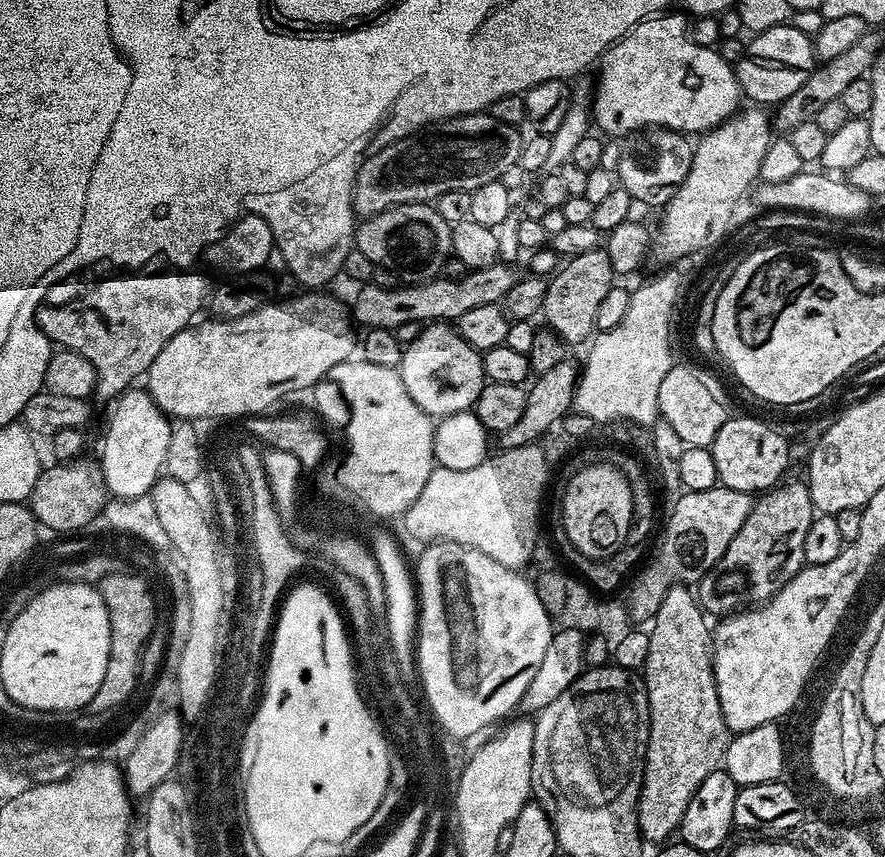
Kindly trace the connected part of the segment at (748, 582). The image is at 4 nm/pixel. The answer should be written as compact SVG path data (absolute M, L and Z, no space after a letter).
M781 483L779 486L763 493L753 503L752 512L742 522L742 530L734 534L730 546L726 546L726 554L718 561L718 566L711 569L698 581L698 601L705 613L713 612L716 618L724 618L745 606L756 606L769 600L804 564L804 543L806 530L810 530L814 519L812 499L808 493L807 483Z

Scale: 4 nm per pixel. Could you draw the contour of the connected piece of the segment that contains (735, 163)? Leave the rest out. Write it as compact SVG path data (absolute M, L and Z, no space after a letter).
M759 107L749 109L749 112L741 111L699 137L700 144L698 140L690 170L669 195L673 196L664 208L660 233L654 236L654 252L667 262L714 247L727 234L732 224L732 211L743 198L744 191L757 183L762 158L770 143L770 116Z

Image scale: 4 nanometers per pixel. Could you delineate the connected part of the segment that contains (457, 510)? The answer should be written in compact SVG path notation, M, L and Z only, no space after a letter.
M540 446L509 448L489 455L474 469L450 470L433 467L422 494L402 516L404 528L416 540L439 542L449 540L467 548L478 550L494 562L502 562L507 568L523 569L523 564L533 559L540 532L540 499L544 496L544 483L548 480L550 464Z

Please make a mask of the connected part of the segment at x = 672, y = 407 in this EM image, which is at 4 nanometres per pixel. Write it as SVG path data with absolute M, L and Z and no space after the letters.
M673 363L669 373L662 379L658 391L659 415L674 428L681 442L689 448L708 448L714 442L718 430L730 418L728 396L724 388L704 368L692 364Z

